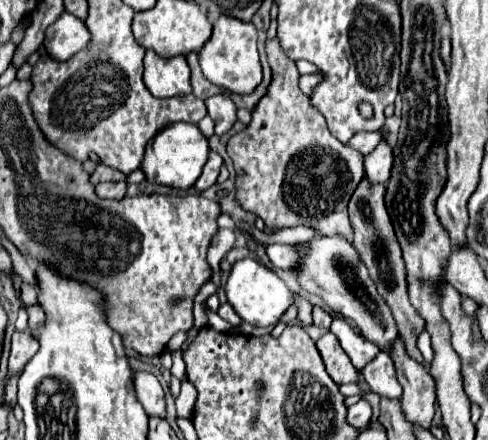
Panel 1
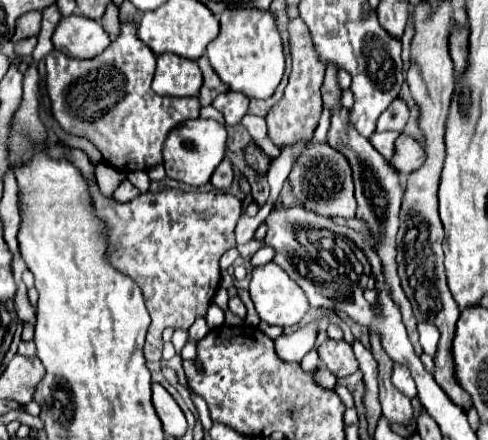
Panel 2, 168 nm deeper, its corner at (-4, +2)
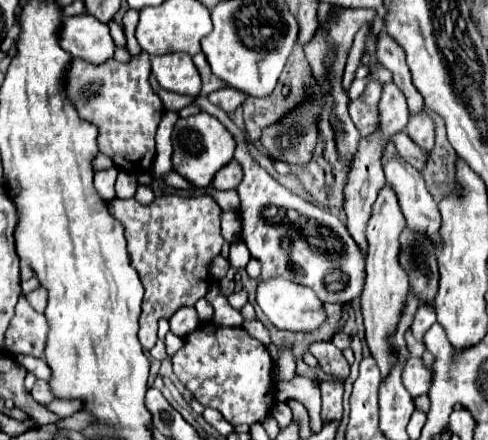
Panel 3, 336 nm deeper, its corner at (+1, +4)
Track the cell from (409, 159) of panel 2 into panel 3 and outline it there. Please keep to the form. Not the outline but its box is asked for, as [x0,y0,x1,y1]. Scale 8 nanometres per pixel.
[406,114,434,152]

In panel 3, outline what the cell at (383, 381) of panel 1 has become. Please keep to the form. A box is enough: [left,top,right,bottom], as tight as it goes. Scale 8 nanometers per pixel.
[404,358,432,396]

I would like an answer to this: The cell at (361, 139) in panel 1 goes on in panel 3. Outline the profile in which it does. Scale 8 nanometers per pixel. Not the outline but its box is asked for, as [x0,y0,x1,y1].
[392,132,428,170]

